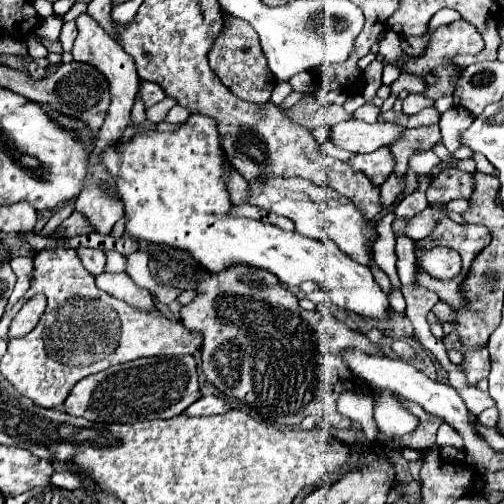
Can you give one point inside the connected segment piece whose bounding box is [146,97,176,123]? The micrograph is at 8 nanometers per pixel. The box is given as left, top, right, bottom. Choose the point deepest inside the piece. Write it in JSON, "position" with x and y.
{"position":[155,114]}

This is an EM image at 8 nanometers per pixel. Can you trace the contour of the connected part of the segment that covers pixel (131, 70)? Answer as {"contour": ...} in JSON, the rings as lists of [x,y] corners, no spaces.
{"contour":[[[86,13],[78,15],[76,25],[78,25],[78,37],[76,37],[74,49],[72,49],[74,59],[98,67],[106,75],[106,79],[110,83],[110,93],[112,93],[112,103],[110,103],[110,109],[108,109],[108,117],[106,117],[104,125],[98,131],[98,141],[96,141],[96,149],[94,149],[96,155],[98,155],[98,151],[102,151],[104,147],[116,143],[122,137],[122,129],[130,121],[130,109],[134,105],[134,97],[136,97],[140,79],[136,75],[136,65],[132,63],[132,57],[90,15],[86,15]]]}

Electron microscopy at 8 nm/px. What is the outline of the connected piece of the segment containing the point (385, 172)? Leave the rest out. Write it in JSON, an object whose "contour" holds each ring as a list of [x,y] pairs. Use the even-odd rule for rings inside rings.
{"contour":[[[380,147],[374,153],[368,153],[368,155],[356,155],[356,157],[348,159],[348,163],[356,171],[368,175],[372,179],[372,183],[382,185],[386,181],[386,177],[392,173],[394,157],[388,151],[388,147]]]}

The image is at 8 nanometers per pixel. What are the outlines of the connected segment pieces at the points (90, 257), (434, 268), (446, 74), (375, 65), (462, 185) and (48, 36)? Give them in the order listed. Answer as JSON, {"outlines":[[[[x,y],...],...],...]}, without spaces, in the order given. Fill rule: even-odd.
{"outlines":[[[[80,247],[78,249],[78,257],[82,259],[82,265],[92,273],[92,275],[100,275],[106,271],[106,257],[100,249],[86,249]]],[[[416,247],[416,263],[434,279],[454,279],[462,271],[460,253],[450,247]]],[[[464,19],[456,21],[456,23],[450,23],[446,27],[438,27],[432,37],[430,37],[430,43],[426,47],[426,51],[418,57],[412,57],[408,53],[404,53],[400,49],[400,43],[398,43],[398,33],[394,33],[392,29],[386,29],[380,37],[380,55],[384,57],[386,63],[390,65],[396,65],[400,69],[400,73],[408,73],[408,75],[416,75],[420,77],[424,83],[426,83],[426,91],[422,93],[426,99],[440,99],[440,97],[446,97],[446,95],[452,95],[452,91],[456,89],[454,85],[460,81],[460,75],[462,75],[462,67],[452,63],[450,59],[454,55],[460,55],[460,53],[470,53],[470,55],[476,55],[484,49],[484,40],[482,35],[478,33],[478,29],[470,23],[466,23]]],[[[377,59],[372,61],[363,71],[365,79],[365,87],[363,89],[363,97],[368,103],[376,96],[376,92],[382,85],[382,72],[384,64]]],[[[450,167],[444,169],[442,175],[430,183],[426,197],[428,197],[428,205],[442,205],[460,197],[468,199],[472,191],[474,191],[474,173],[466,173],[456,167]]],[[[50,16],[48,18],[44,18],[40,21],[40,23],[34,28],[34,33],[42,40],[49,41],[59,41],[59,36],[61,32],[61,27],[63,22],[58,16]]]]}

